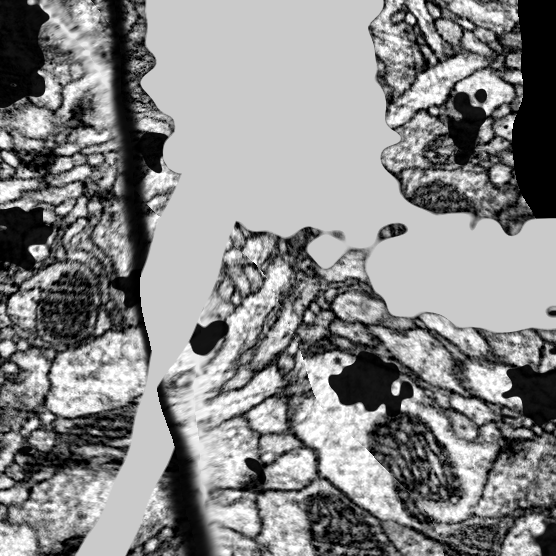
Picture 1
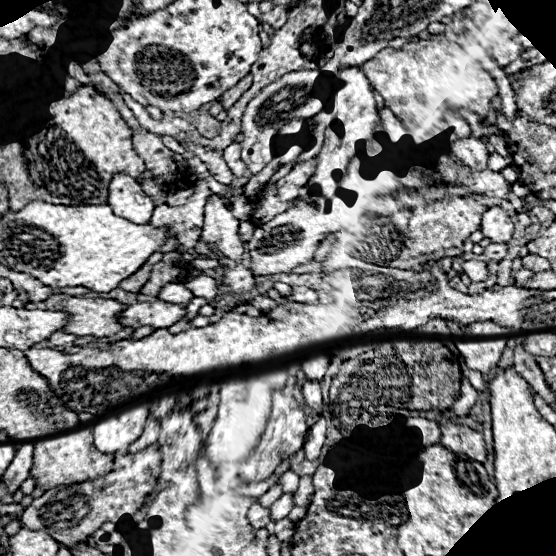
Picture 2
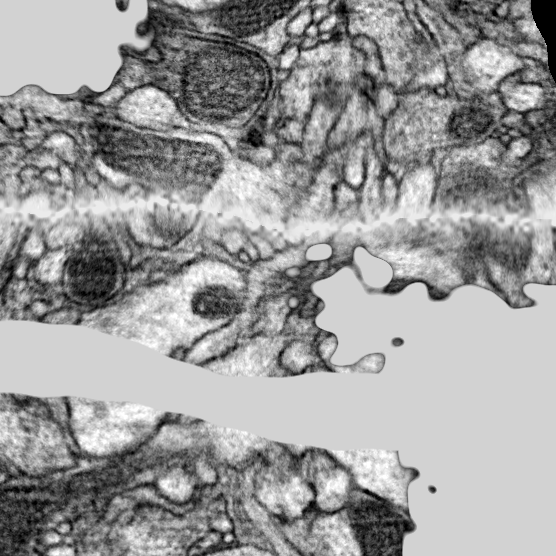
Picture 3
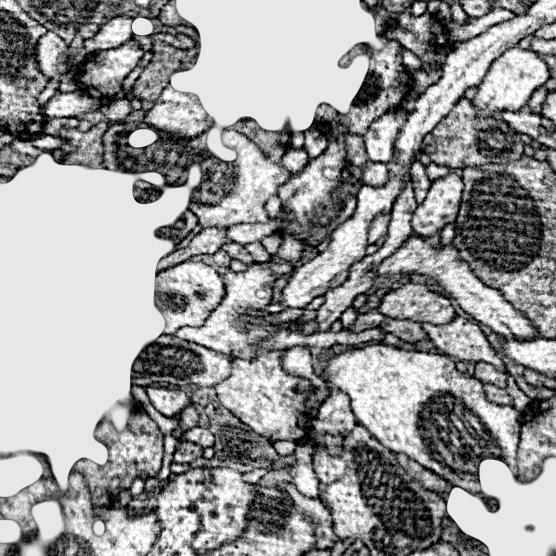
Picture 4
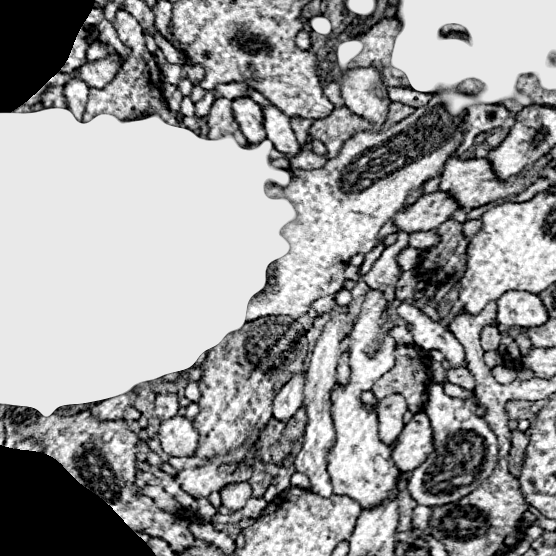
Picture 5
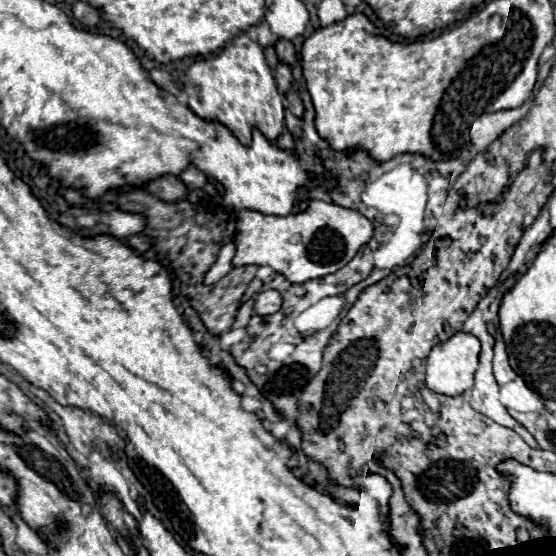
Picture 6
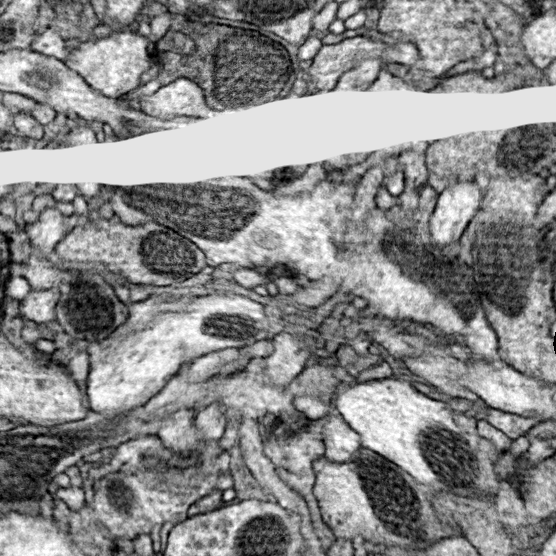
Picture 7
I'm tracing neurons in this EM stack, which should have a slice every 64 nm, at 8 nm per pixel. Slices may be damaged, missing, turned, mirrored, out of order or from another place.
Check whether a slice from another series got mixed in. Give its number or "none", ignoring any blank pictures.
6

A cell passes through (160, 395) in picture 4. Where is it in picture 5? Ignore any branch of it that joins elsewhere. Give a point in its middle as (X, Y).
(414, 447)

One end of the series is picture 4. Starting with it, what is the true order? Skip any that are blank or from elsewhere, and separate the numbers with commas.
4, 1, 3, 7, 2, 5

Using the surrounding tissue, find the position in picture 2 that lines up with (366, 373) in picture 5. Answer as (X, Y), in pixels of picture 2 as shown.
(301, 223)

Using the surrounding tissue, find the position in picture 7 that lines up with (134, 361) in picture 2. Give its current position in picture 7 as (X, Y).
(421, 297)

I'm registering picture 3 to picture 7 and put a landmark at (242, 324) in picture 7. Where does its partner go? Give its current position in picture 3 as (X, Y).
(228, 295)

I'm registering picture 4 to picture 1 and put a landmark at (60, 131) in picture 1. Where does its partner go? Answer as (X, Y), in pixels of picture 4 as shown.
(52, 95)

